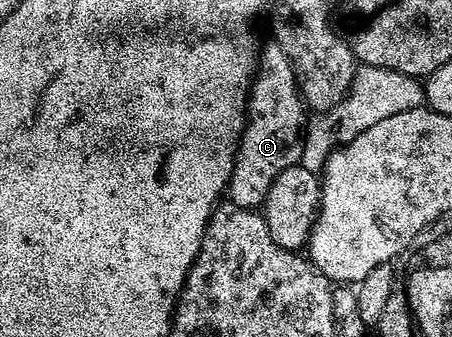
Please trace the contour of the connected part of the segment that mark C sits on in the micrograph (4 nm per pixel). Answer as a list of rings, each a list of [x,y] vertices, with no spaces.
[[[268,42],[263,50],[261,47],[260,61],[248,91],[246,124],[236,143],[228,187],[229,201],[245,210],[261,207],[268,188],[272,188],[272,180],[276,180],[284,168],[301,163],[302,139],[308,125],[308,107],[299,95],[293,65],[278,42]]]

